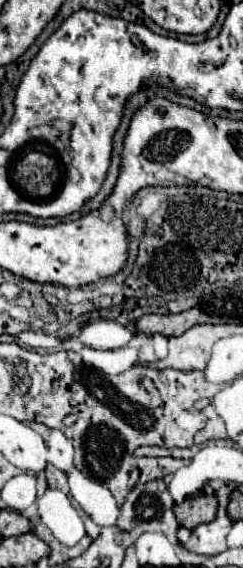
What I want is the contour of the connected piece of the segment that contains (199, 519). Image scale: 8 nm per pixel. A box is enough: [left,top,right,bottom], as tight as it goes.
[174,494,218,530]

